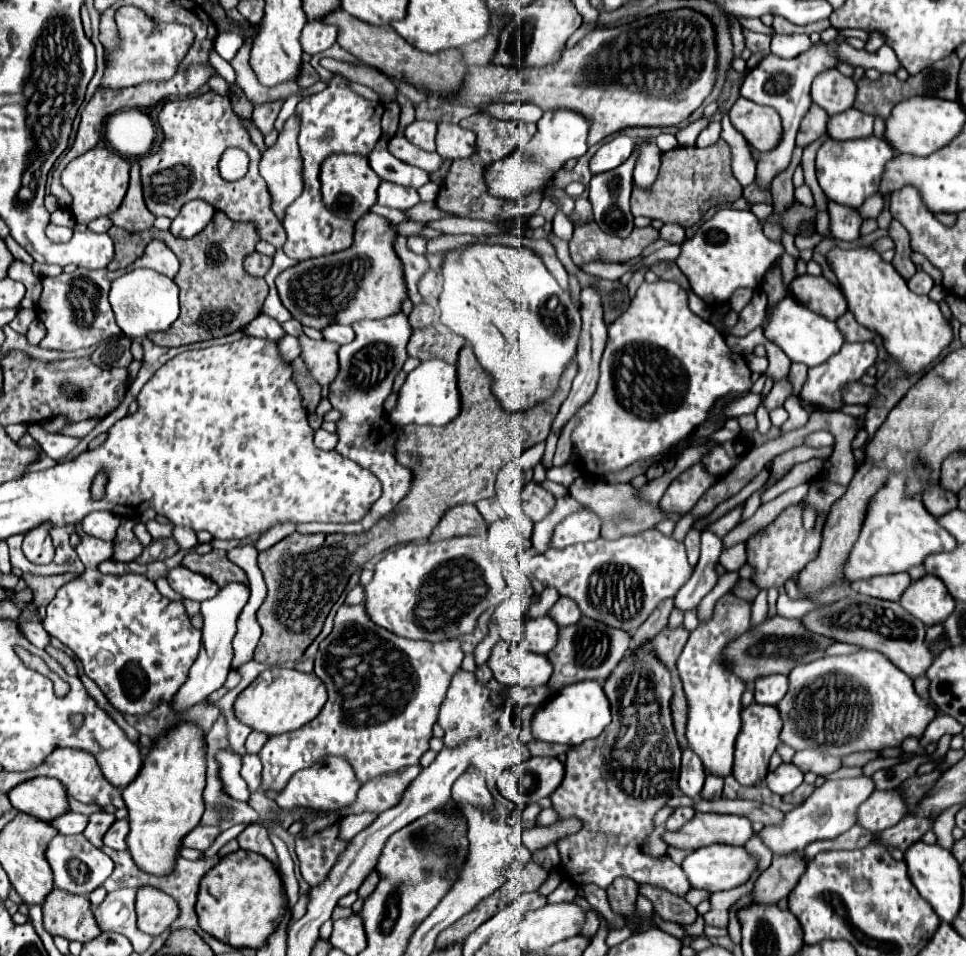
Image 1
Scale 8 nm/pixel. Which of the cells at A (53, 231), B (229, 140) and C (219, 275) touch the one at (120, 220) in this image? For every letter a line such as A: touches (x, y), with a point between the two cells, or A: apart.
A: apart
B: touches (142, 190)
C: touches (130, 231)

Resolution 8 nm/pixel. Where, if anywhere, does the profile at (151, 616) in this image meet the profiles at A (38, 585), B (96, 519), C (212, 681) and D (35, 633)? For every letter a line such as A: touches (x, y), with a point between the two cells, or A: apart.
A: touches (58, 590)
B: touches (95, 538)
C: touches (190, 666)
D: touches (44, 629)

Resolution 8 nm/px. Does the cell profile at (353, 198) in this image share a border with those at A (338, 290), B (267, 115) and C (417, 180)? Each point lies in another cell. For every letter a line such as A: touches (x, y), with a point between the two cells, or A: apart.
A: touches (361, 216)
B: apart
C: touches (372, 168)

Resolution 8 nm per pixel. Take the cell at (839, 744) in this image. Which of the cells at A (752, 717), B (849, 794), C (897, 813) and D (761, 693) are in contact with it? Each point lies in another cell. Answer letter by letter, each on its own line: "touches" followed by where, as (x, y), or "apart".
A: touches (781, 721)
B: apart
C: apart
D: touches (786, 691)

